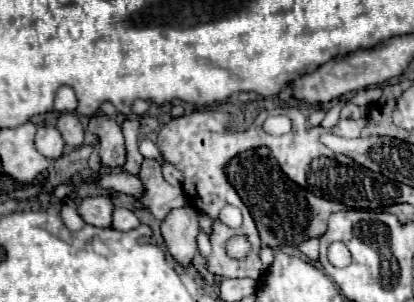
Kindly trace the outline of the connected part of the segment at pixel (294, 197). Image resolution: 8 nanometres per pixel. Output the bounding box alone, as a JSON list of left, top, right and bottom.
[226,146,346,248]

